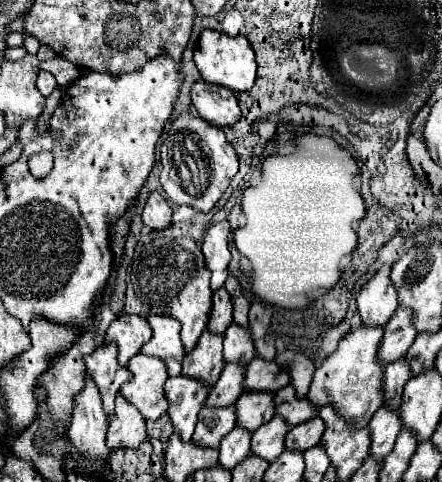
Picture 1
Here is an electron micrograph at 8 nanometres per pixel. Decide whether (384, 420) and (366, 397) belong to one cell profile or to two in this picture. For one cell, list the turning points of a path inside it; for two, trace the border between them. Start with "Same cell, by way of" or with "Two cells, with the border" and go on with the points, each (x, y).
Two cells, with the border (367, 428), (367, 425), (369, 424), (369, 421), (373, 418), (373, 415), (379, 410), (379, 407), (383, 406)

